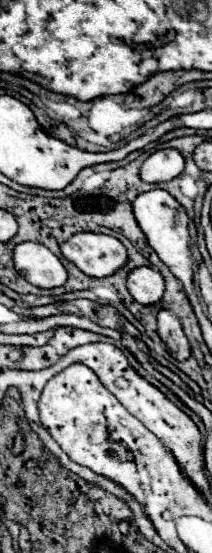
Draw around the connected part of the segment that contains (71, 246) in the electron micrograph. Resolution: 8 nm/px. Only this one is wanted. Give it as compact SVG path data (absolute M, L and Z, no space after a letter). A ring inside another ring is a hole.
M79 232L73 234L63 246L61 252L71 260L83 274L93 278L105 278L123 268L129 260L125 246L105 234Z

